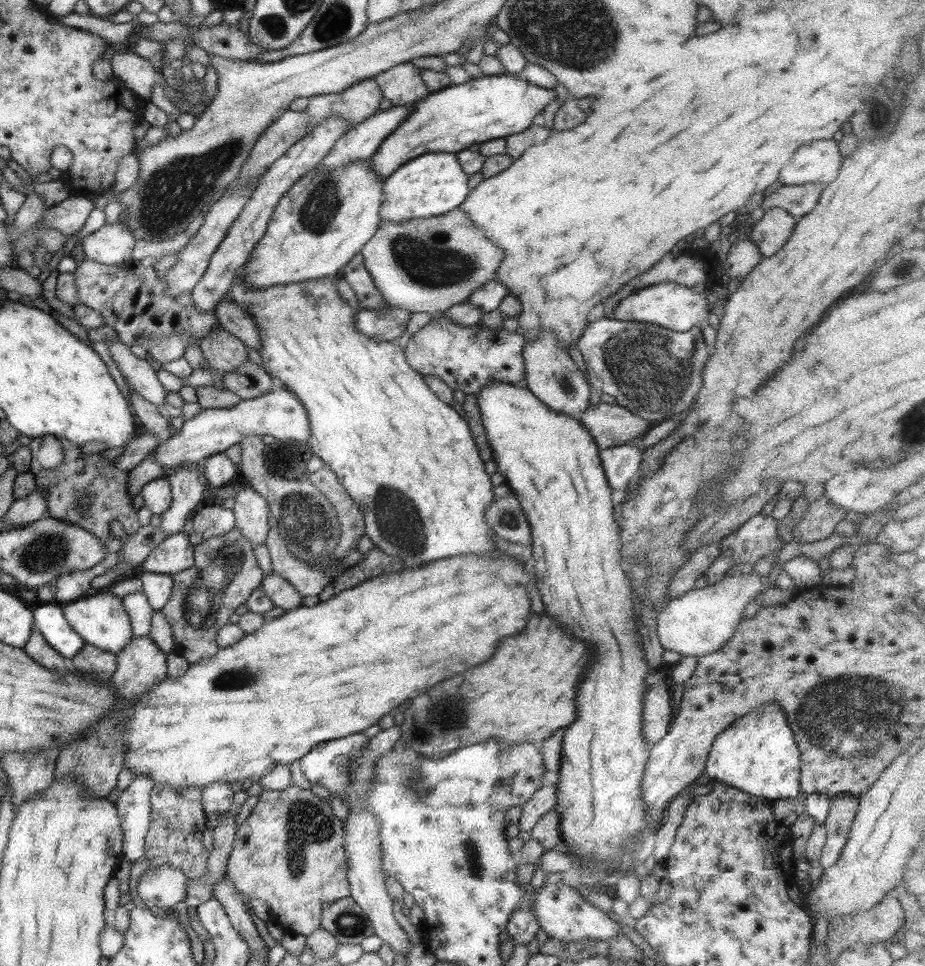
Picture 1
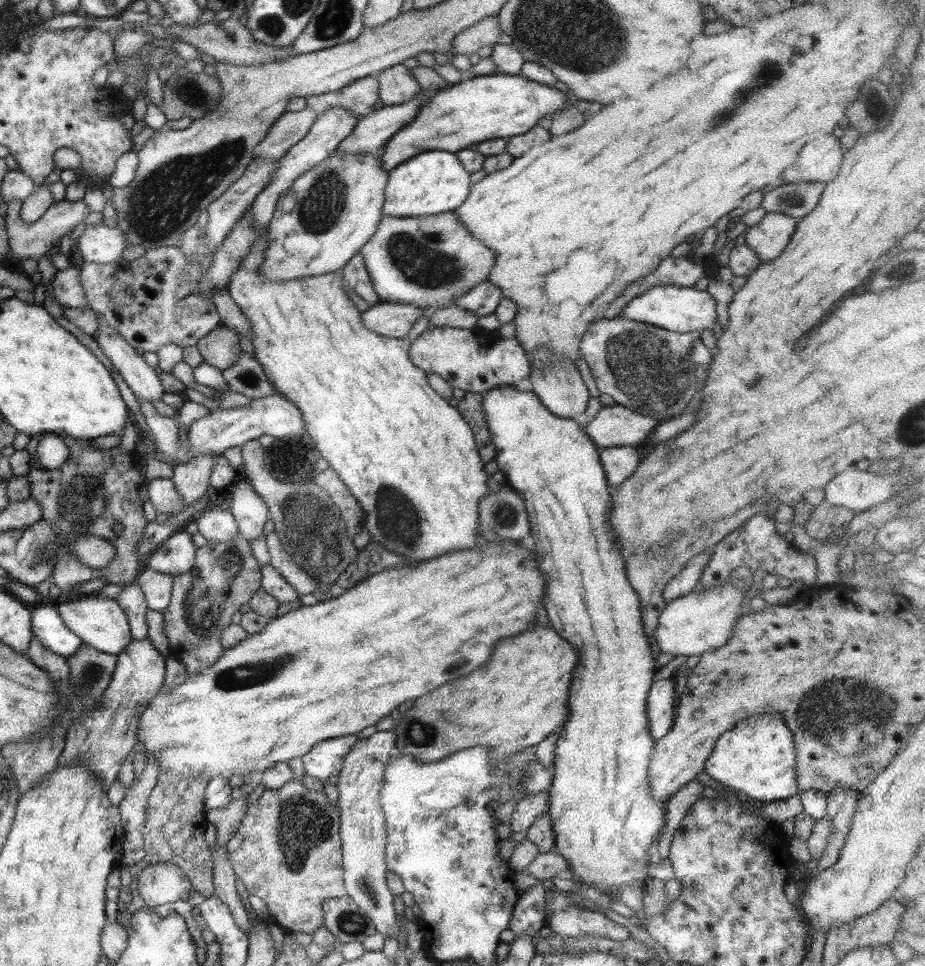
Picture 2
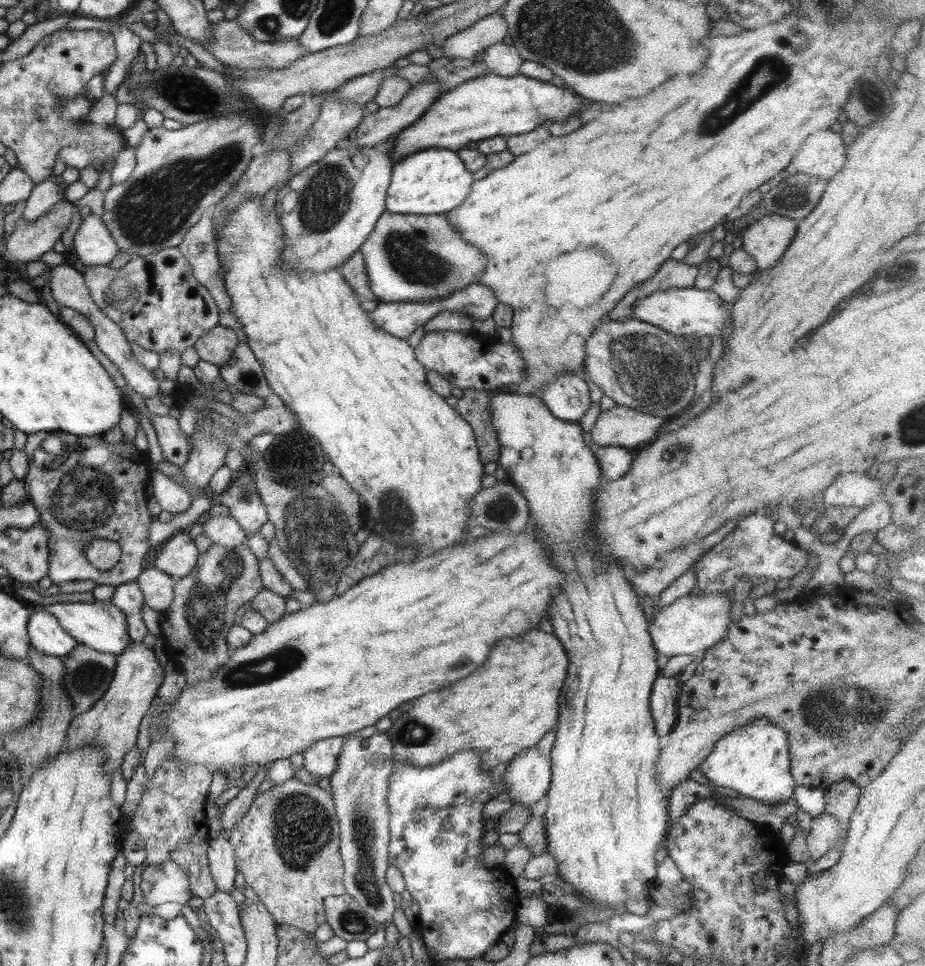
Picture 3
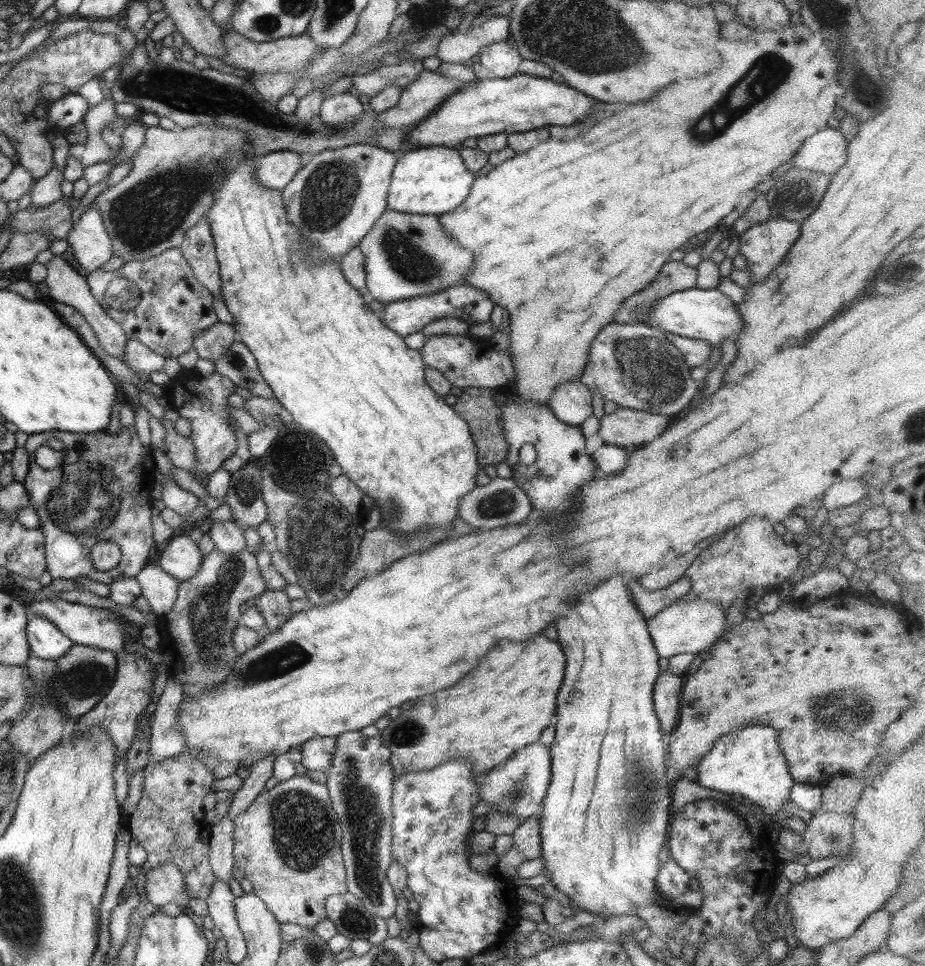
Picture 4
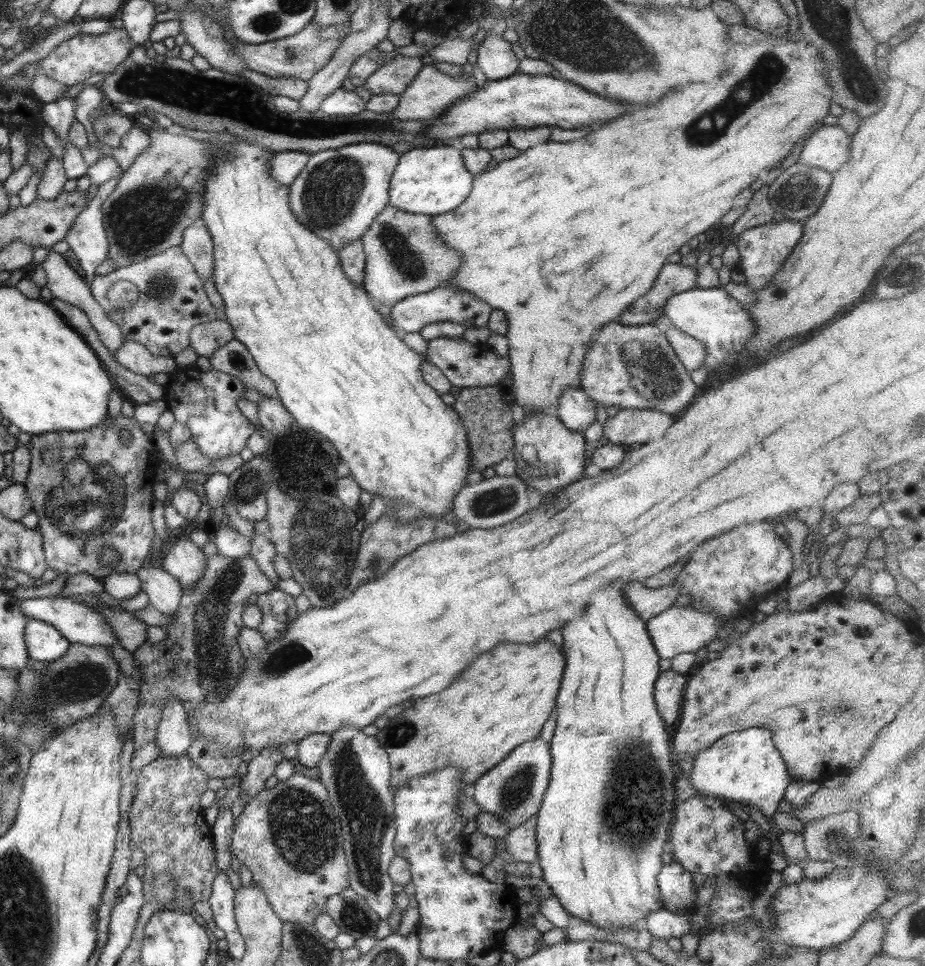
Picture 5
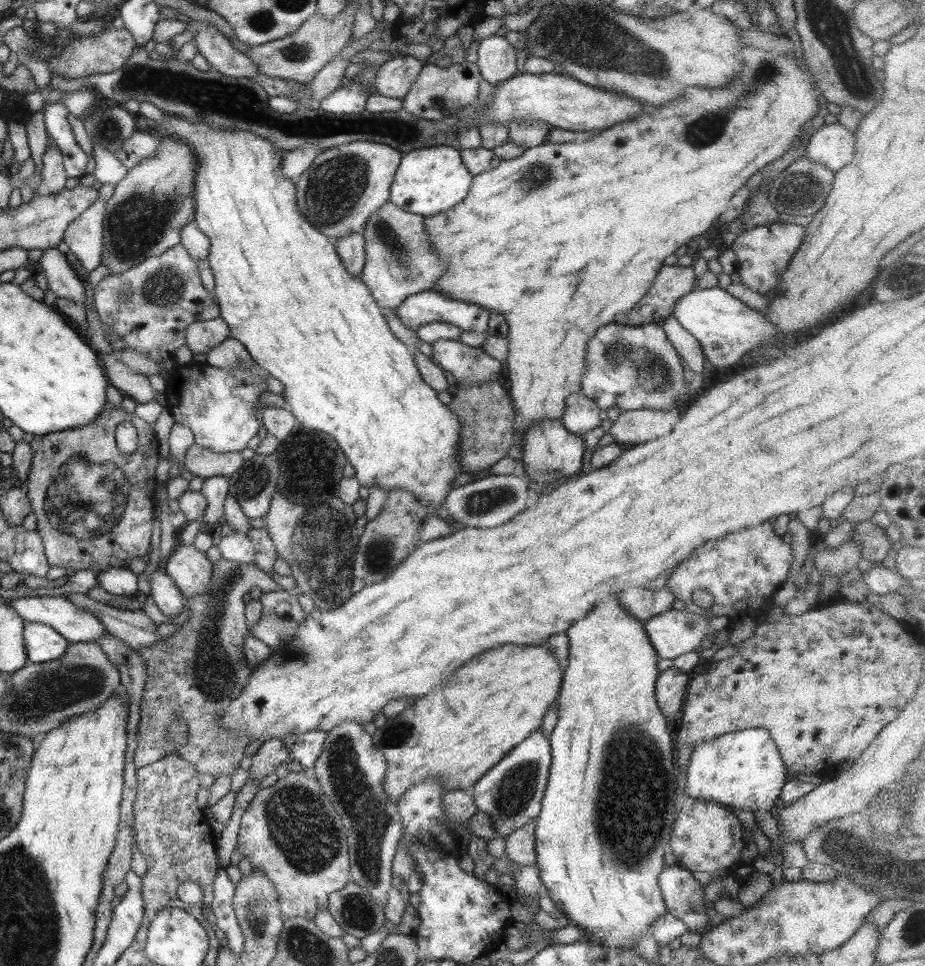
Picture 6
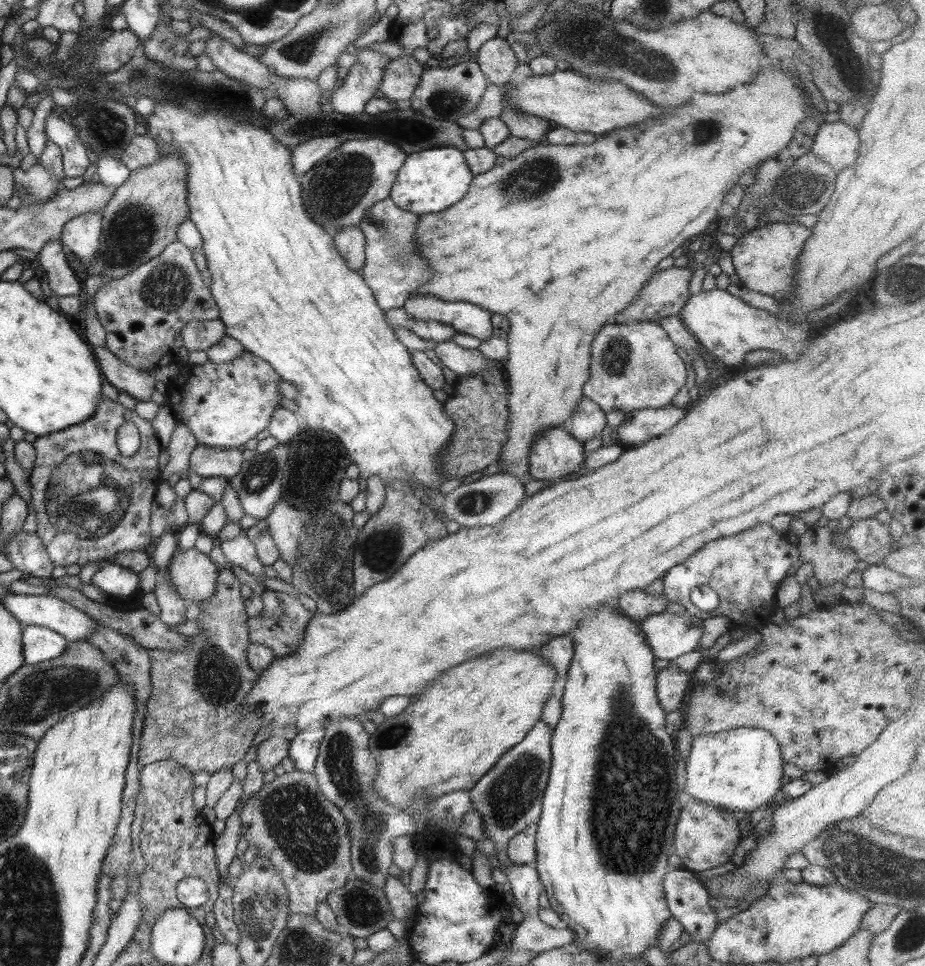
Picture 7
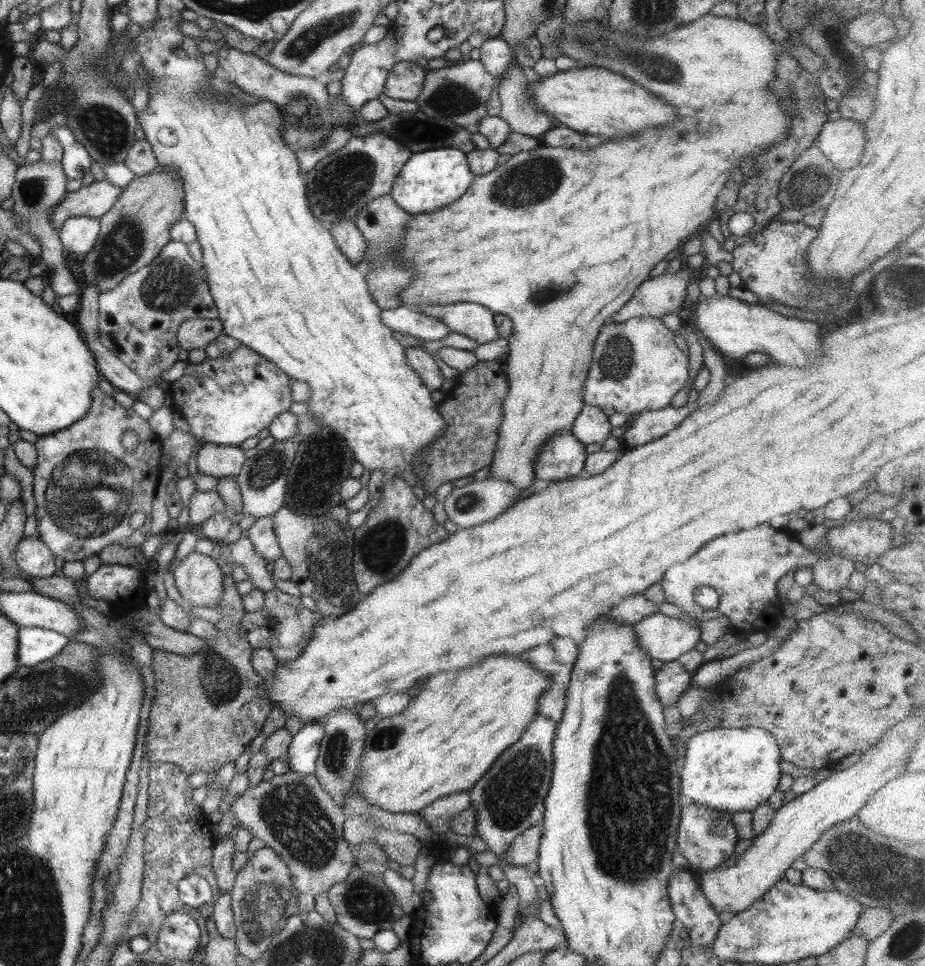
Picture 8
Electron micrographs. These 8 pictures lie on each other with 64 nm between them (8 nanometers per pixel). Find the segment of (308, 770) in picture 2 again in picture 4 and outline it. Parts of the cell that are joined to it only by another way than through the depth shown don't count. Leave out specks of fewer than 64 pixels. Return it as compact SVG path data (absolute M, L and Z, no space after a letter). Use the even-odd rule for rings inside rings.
M335 736L309 738L300 746L300 762L307 770L325 772L329 768L333 750Z

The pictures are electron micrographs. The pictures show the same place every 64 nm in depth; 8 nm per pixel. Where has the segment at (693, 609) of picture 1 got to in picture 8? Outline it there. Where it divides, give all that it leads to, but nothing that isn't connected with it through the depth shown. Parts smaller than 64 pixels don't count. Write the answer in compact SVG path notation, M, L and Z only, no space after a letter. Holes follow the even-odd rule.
M659 612L642 618L632 628L635 641L645 655L664 663L675 661L700 641L698 625L687 625L679 617L668 617Z

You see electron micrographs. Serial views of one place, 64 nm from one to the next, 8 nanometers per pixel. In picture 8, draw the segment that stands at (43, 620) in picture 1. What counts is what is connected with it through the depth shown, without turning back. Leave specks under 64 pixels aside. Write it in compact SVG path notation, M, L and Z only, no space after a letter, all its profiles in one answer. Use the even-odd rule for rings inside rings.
M19 628L17 666L33 667L57 656L68 639L41 628Z

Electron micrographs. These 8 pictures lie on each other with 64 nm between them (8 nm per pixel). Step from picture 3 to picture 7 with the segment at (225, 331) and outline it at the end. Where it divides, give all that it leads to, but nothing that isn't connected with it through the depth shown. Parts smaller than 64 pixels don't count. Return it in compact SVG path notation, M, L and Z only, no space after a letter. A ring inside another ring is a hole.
M191 320L181 328L181 344L187 351L207 351L225 335L225 325L219 320Z

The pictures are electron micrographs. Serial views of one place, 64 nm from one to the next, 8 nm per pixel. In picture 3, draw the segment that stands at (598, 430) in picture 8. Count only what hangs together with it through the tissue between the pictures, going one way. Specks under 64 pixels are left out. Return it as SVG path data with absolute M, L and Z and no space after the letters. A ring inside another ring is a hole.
M577 372L559 373L552 382L542 386L539 398L550 410L550 414L563 422L578 423L591 404L586 383Z

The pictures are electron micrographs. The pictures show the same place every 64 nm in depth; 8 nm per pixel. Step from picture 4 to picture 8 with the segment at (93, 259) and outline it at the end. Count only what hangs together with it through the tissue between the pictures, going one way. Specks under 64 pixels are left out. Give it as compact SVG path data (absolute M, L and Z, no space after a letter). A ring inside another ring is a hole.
M71 216L58 229L62 247L84 257L95 244L99 232L98 218Z

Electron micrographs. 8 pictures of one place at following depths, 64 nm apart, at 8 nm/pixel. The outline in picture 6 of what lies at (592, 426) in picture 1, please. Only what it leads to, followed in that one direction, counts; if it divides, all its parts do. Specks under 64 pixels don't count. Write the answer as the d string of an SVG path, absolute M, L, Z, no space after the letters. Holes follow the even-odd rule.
M677 408L672 410L627 410L621 411L612 423L608 434L613 442L640 445L649 440L663 437L675 426Z

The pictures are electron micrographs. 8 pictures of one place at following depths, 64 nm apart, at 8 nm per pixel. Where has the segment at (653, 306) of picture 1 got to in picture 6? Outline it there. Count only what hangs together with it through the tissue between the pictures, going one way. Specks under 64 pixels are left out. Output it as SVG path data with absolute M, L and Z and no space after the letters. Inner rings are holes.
M693 287L689 293L679 297L673 305L671 316L697 340L705 360L713 367L723 368L737 364L744 353L757 346L765 347L769 342L779 342L771 322L761 311L751 309L720 287Z

